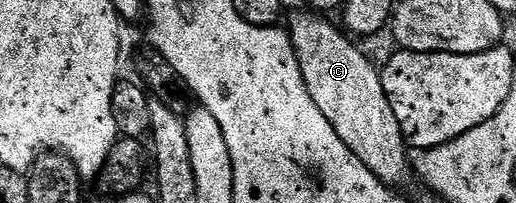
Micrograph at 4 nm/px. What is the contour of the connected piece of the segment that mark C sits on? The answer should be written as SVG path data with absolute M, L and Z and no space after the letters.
M309 16L313 17L295 18L290 25L287 25L287 32L293 41L293 50L301 68L303 83L311 99L315 99L315 107L323 111L323 119L331 123L335 135L339 135L339 139L343 139L343 143L347 145L347 151L351 151L351 155L355 155L355 159L359 159L359 163L363 163L363 167L367 167L371 175L375 175L384 185L390 187L407 184L409 177L411 178L410 154L407 152L405 136L401 134L401 128L395 119L395 111L391 111L391 103L387 103L378 66L373 66L352 45L354 42L340 28L337 30L331 22L324 21L321 18L324 16Z

